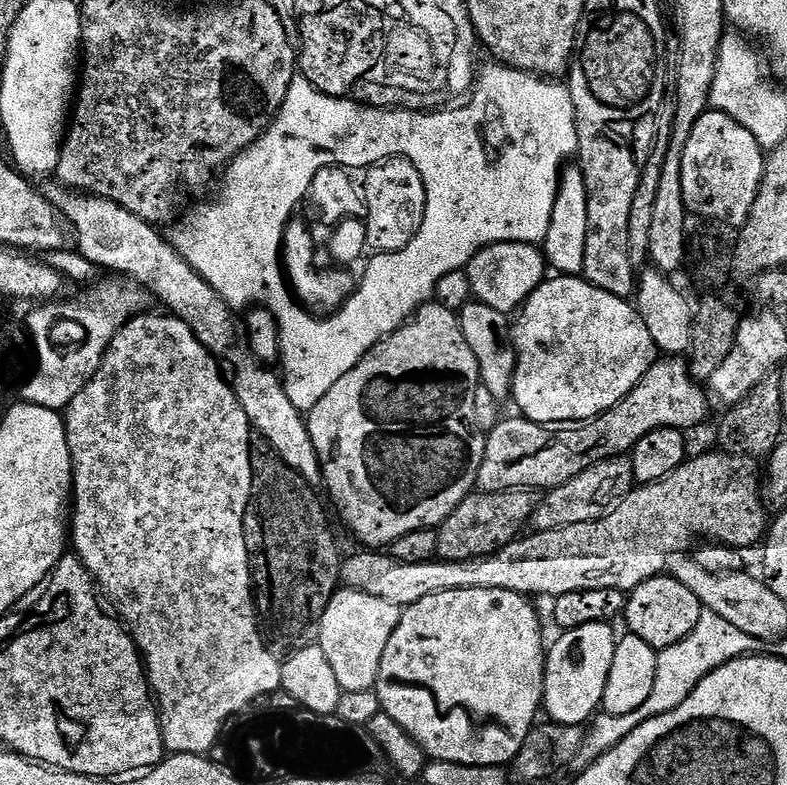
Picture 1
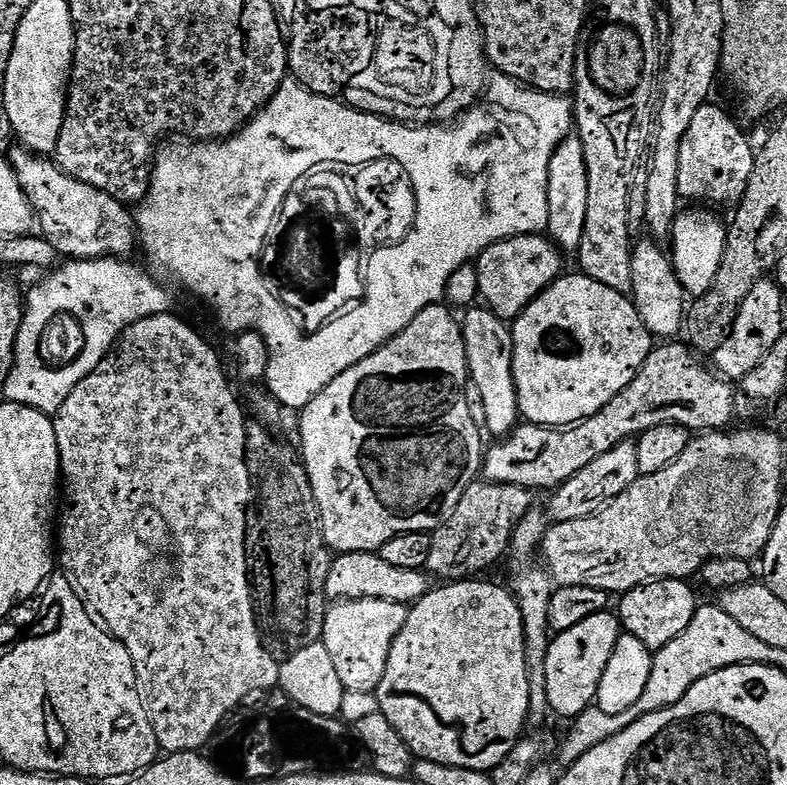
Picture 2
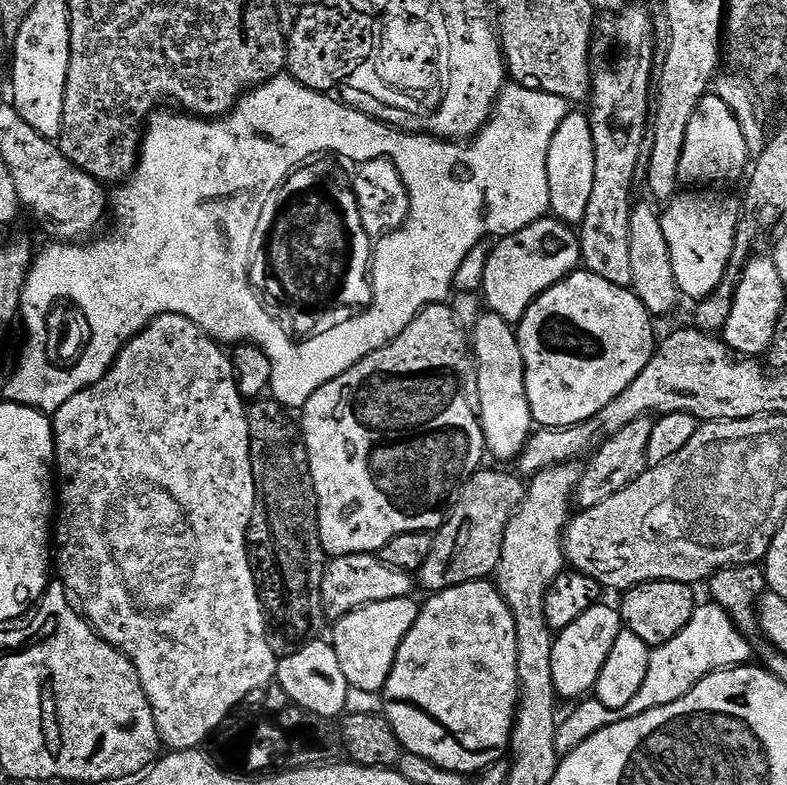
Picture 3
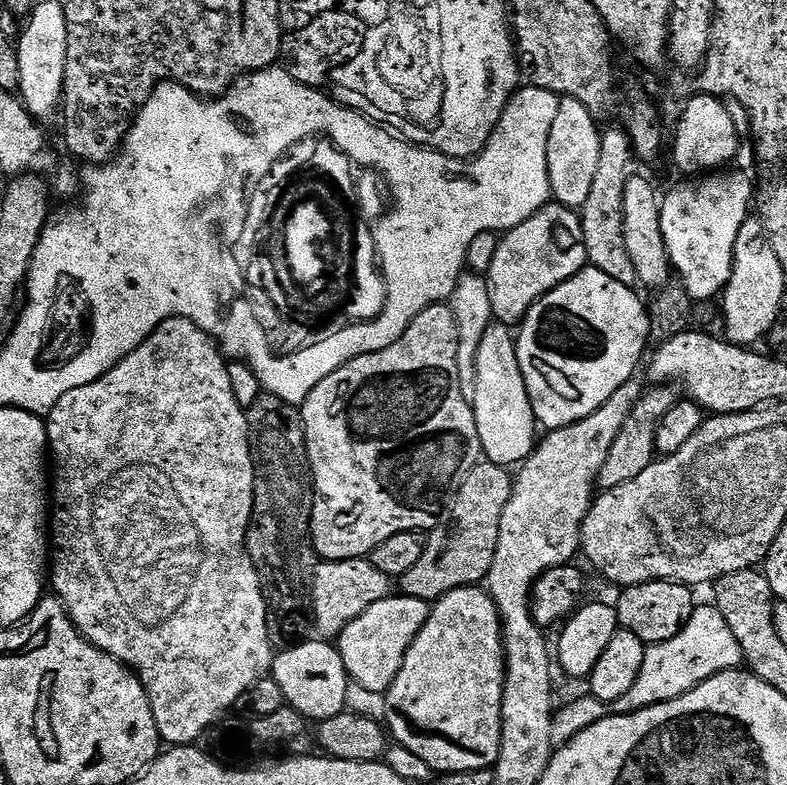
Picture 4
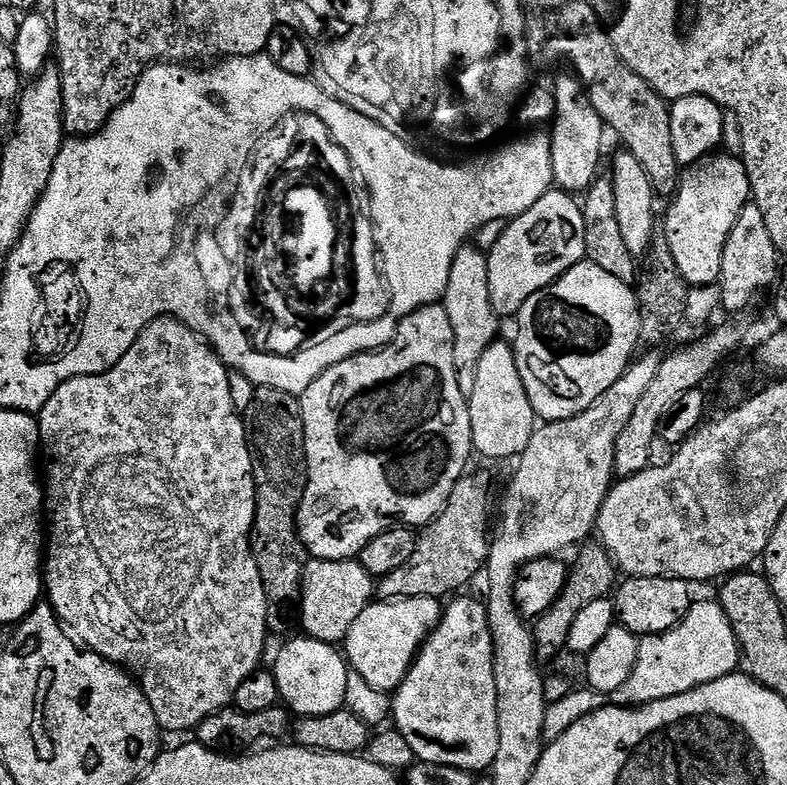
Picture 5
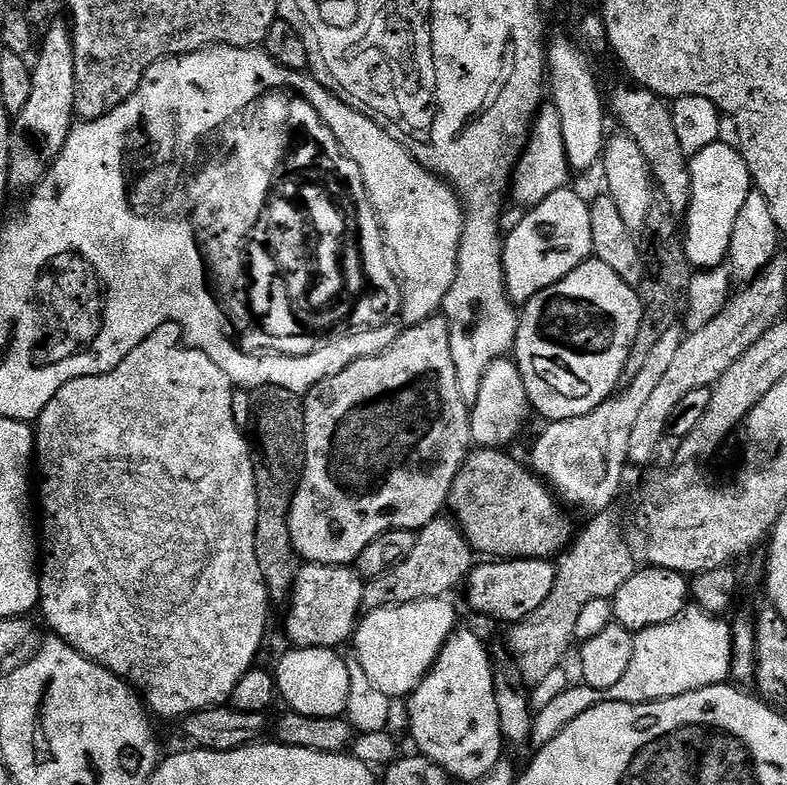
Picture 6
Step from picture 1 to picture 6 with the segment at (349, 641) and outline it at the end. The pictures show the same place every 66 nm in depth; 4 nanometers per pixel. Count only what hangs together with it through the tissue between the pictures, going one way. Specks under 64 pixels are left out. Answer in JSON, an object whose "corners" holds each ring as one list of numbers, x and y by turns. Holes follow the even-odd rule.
{"corners":[[447,599,423,600,422,602,410,602,409,604,399,604,389,608,379,608,373,612,368,612,357,623,354,633,354,654,358,662,362,662,362,670,366,670,366,678,382,690,382,694,393,698,407,698,412,691,423,681,424,676,434,666,434,662,439,660,440,651,444,645,452,639,457,631,456,612,448,605]]}

